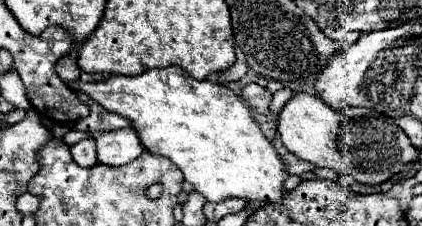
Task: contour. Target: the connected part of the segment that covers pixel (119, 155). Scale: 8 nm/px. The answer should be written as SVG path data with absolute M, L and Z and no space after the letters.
M131 127L107 131L107 133L91 133L97 143L97 159L103 165L127 165L143 153L143 145Z

